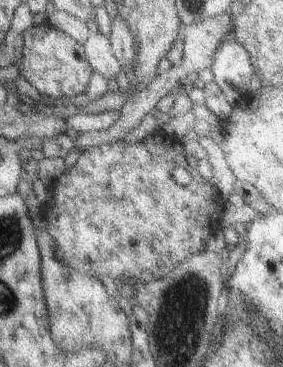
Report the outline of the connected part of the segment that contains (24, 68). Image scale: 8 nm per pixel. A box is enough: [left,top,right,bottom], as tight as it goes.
[18,22,93,100]

